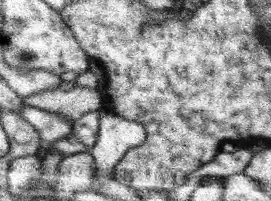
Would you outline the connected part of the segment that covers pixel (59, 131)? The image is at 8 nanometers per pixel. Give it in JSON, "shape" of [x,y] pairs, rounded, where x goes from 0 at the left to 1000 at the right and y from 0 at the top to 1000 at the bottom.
{"shape":[[[89,517],[70,572],[148,667],[151,711],[162,726],[210,692],[229,692],[266,652],[269,612],[251,612],[236,582],[207,562],[177,562],[162,542],[133,542],[133,532]]]}

